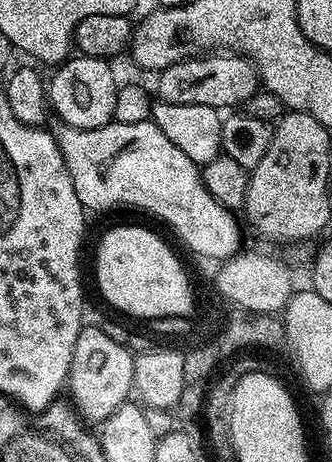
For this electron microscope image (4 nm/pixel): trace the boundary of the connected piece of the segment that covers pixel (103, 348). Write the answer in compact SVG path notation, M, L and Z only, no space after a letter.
M83 326L80 337L76 337L76 349L72 349L72 365L68 380L68 395L77 409L78 414L90 425L100 425L120 404L131 398L134 390L134 356L133 350L129 351L118 339L113 339L106 331L98 327Z

